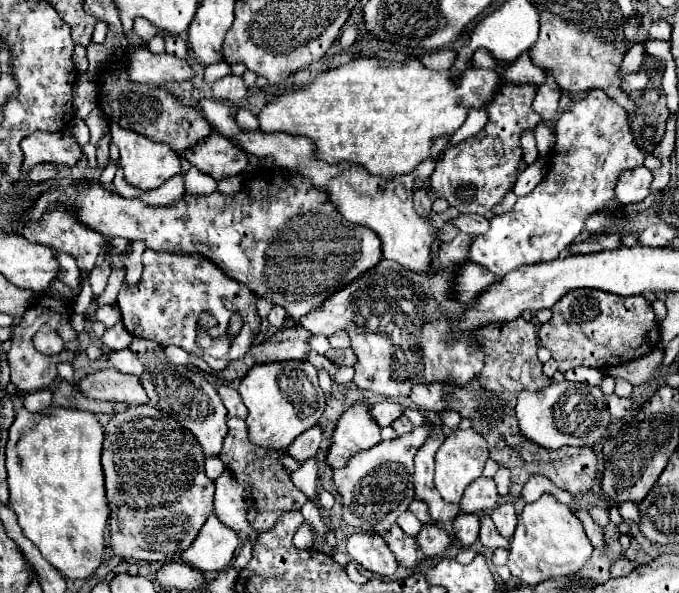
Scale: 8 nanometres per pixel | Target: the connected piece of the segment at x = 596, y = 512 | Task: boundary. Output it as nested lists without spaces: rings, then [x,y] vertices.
[[[593,506],[590,509],[590,515],[593,520],[599,525],[604,527],[610,521],[609,509],[602,506]]]

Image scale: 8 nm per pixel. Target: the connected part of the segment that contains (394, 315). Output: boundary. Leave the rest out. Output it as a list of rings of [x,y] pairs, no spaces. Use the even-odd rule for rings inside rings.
[[[460,232],[452,242],[442,244],[434,256],[434,264],[440,268],[434,276],[414,274],[392,260],[382,260],[362,278],[332,294],[322,310],[306,314],[302,326],[310,334],[328,336],[336,330],[348,332],[350,350],[356,354],[354,384],[362,390],[372,390],[386,398],[408,398],[416,384],[470,382],[484,366],[482,348],[474,344],[472,336],[444,342],[444,336],[450,334],[448,326],[464,310],[462,304],[450,298],[450,288],[458,264],[468,260],[470,242],[472,238]],[[408,352],[418,352],[420,356],[408,356]]]

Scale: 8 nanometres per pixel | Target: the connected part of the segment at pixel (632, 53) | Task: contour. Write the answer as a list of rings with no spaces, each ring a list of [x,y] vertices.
[[[643,43],[634,44],[626,53],[622,64],[621,71],[625,74],[636,72],[644,62],[645,46]]]

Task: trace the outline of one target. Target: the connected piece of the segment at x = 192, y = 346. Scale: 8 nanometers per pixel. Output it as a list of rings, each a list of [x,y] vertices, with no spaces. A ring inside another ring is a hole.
[[[144,250],[142,254],[144,272],[136,286],[122,286],[118,294],[118,306],[122,310],[122,324],[132,336],[148,338],[160,342],[162,346],[174,344],[190,354],[202,356],[202,350],[196,346],[196,326],[202,312],[210,312],[216,318],[216,326],[208,330],[208,336],[220,338],[226,336],[228,320],[234,312],[242,318],[242,328],[238,336],[234,336],[232,348],[226,358],[206,358],[204,362],[220,372],[230,362],[242,358],[260,330],[260,316],[256,310],[256,294],[252,294],[244,284],[228,278],[216,264],[202,256],[180,256],[180,254],[160,254],[154,250]]]

